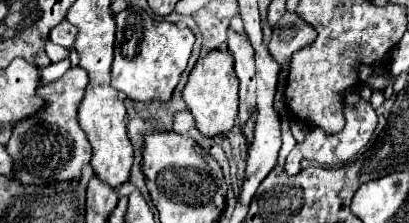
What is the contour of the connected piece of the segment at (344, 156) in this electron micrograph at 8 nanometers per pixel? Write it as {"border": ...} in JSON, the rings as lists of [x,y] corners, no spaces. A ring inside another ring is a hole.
{"border":[[[359,100],[357,104],[345,104],[345,126],[341,132],[337,134],[327,134],[323,132],[321,128],[309,128],[307,136],[303,142],[299,142],[295,148],[287,156],[287,164],[285,164],[285,172],[287,174],[298,174],[301,171],[301,160],[311,160],[311,162],[317,162],[321,166],[341,166],[345,162],[349,162],[359,150],[365,148],[365,144],[369,142],[373,130],[377,128],[377,114],[371,106],[369,100]]]}

